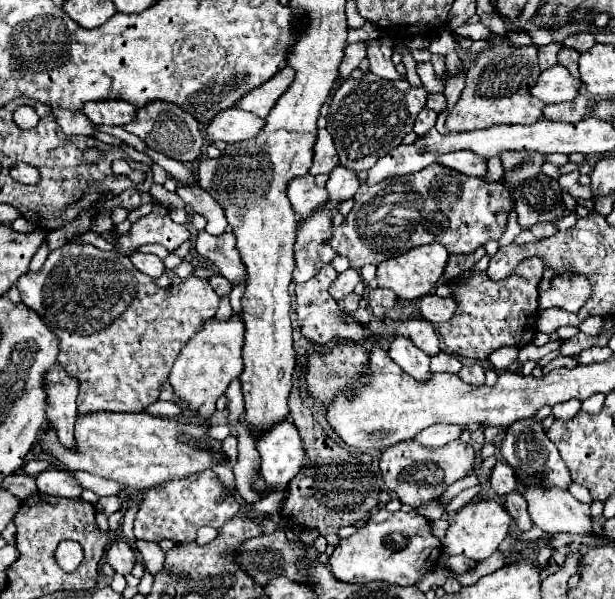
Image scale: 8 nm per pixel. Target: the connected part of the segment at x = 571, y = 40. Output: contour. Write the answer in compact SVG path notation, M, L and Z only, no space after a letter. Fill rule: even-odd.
M577 32L573 36L569 36L563 44L569 46L569 48L575 48L577 52L587 52L593 44L595 44L595 36L593 34L583 34L583 32Z

